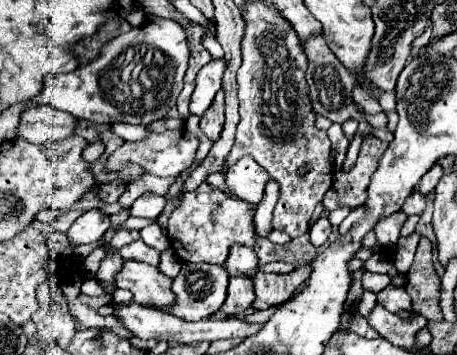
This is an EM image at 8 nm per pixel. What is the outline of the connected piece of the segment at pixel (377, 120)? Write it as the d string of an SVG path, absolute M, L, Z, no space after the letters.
M355 101L353 103L356 105L358 110L364 115L368 123L373 126L374 128L383 128L386 127L388 124L388 118L384 112L380 112L376 115L369 115L365 113L364 109Z

